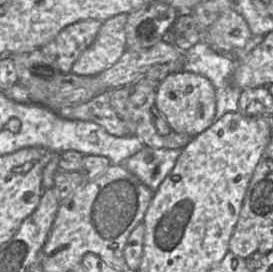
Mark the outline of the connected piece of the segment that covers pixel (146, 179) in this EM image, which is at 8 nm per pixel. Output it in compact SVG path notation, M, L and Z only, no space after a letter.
M145 146L128 158L123 166L155 192L174 168L181 150Z

